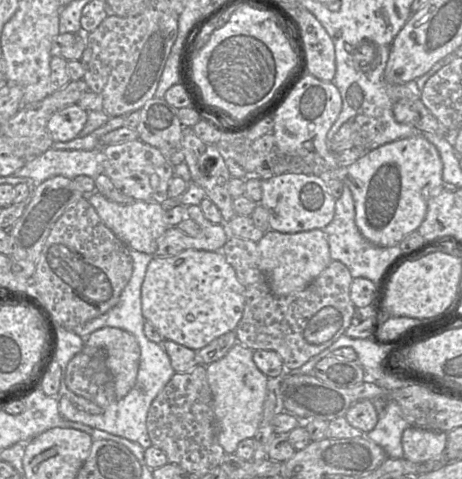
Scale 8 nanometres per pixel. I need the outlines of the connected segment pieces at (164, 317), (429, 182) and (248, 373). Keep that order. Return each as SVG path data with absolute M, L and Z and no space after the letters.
M186 249L173 256L153 256L148 264L146 274L141 286L141 308L145 321L149 321L159 332L163 339L174 341L192 350L198 351L216 338L235 331L244 311L245 288L238 280L234 268L226 261L222 251L208 251L200 249Z
M418 133L381 145L349 166L339 166L320 175L325 175L326 182L327 179L338 179L349 187L354 199L355 223L364 238L380 247L392 247L399 245L408 234L417 231L426 216L428 199L446 186L442 172L443 163L437 148Z
M236 342L223 358L206 366L217 421L218 442L226 454L234 454L239 442L253 438L262 418L269 378L254 363L253 351Z

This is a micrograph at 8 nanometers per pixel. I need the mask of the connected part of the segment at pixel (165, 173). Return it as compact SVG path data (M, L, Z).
M136 139L121 144L103 147L103 173L106 174L114 186L123 194L136 201L164 202L168 196L170 180L174 176L172 166L157 148Z

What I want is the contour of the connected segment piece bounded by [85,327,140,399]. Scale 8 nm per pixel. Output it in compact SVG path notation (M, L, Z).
M103 327L85 338L85 346L104 350L116 398L123 398L134 386L138 373L140 347L136 338L120 328Z

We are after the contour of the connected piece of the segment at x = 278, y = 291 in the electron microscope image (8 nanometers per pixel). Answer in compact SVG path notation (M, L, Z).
M322 229L297 233L266 231L257 242L259 269L264 273L271 291L276 295L289 295L303 290L332 261L327 235Z

